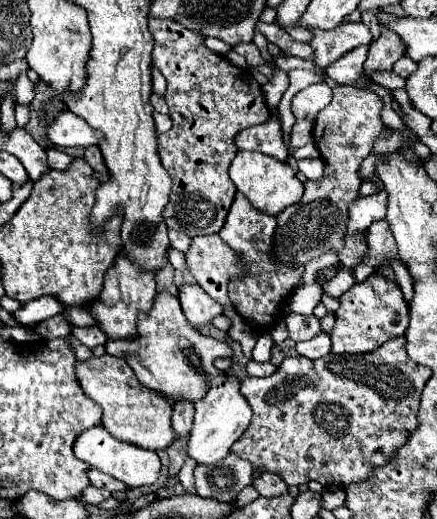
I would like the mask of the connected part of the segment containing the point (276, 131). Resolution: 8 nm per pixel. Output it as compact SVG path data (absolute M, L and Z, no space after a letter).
M274 116L264 126L252 126L236 134L234 146L238 150L256 150L256 152L274 156L282 162L288 158L288 150L282 142L282 126Z

